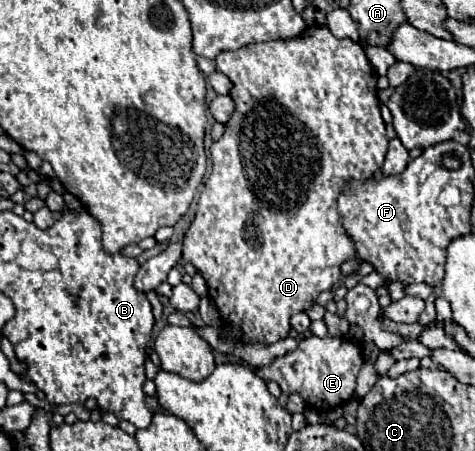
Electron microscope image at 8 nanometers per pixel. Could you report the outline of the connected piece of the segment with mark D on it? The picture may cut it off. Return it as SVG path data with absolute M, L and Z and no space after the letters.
M310 25L300 37L294 37L294 39L250 43L236 51L220 53L214 61L216 61L216 71L224 73L232 81L230 97L234 101L236 113L240 113L244 119L240 125L226 125L224 135L210 147L212 173L200 193L196 217L182 241L182 259L190 261L204 275L208 283L208 293L228 325L238 325L246 339L268 345L268 343L286 339L290 331L290 323L288 323L290 315L298 311L308 311L314 299L318 297L318 293L332 289L332 285L340 279L340 265L348 259L354 259L354 243L346 237L342 229L340 215L336 211L336 199L346 181L350 179L366 181L384 163L384 157L388 151L388 139L386 139L384 119L380 117L380 101L378 101L378 89L376 89L378 75L370 67L370 61L366 59L366 53L360 47L360 43L352 39L340 41L332 37L328 27L322 27L322 25Z

